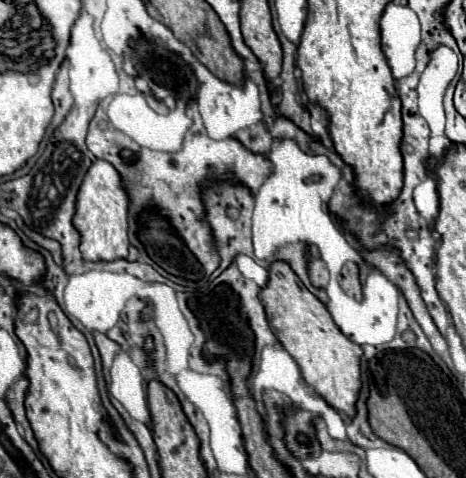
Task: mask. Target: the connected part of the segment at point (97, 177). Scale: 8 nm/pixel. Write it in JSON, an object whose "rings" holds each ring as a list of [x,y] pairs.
{"rings":[[[94,161],[84,175],[76,195],[74,229],[80,235],[80,253],[84,261],[116,261],[128,257],[128,197],[122,189],[118,171],[108,161]]]}

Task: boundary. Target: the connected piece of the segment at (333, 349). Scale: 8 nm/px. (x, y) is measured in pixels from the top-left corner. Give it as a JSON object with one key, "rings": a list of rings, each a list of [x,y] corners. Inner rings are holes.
{"rings":[[[272,263],[266,289],[260,291],[260,299],[270,313],[274,333],[282,341],[284,349],[298,363],[304,381],[338,413],[352,419],[356,415],[356,401],[362,389],[360,381],[360,359],[362,347],[354,345],[348,337],[338,333],[328,309],[308,291],[300,289],[300,281],[286,263]]]}

